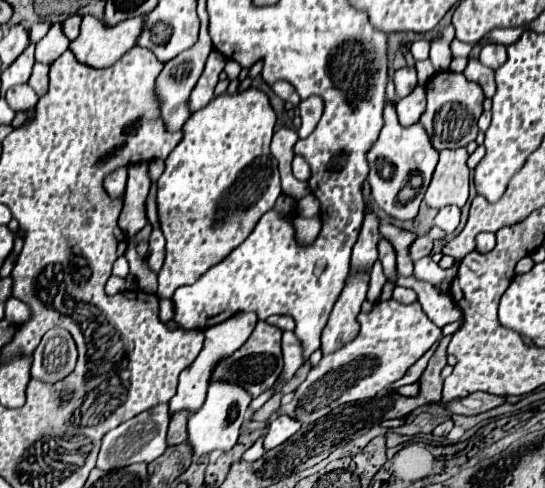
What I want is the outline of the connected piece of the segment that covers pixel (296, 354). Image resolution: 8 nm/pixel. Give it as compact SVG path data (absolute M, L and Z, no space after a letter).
M284 331L281 339L282 357L285 366L279 376L279 382L275 384L275 392L281 392L281 388L293 378L293 374L299 370L299 366L303 364L303 356L301 356L301 346L299 340L295 338L293 331Z

